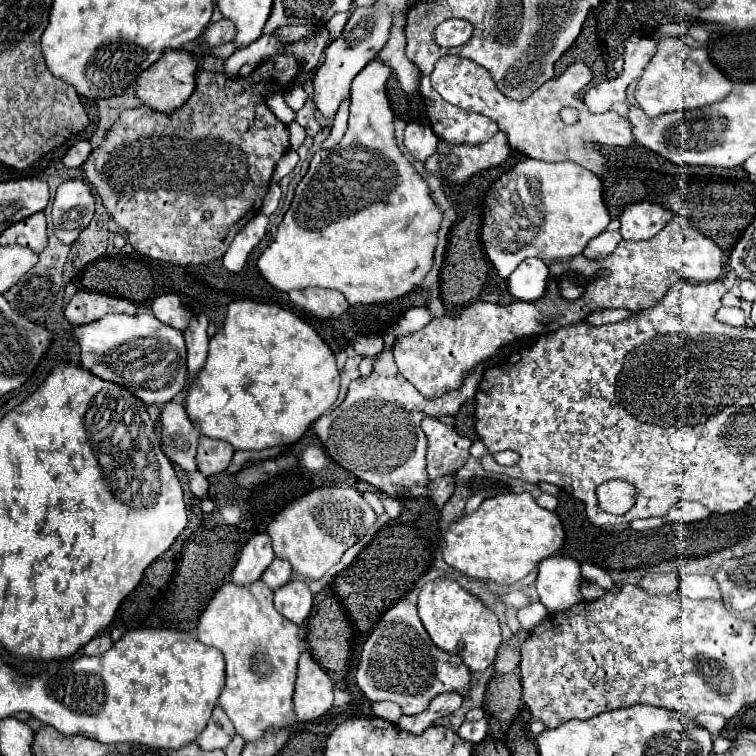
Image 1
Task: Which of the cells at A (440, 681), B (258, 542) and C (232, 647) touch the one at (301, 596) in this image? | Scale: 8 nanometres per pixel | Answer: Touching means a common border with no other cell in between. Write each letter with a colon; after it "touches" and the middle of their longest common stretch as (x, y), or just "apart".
A: apart
B: apart
C: touches (281, 613)

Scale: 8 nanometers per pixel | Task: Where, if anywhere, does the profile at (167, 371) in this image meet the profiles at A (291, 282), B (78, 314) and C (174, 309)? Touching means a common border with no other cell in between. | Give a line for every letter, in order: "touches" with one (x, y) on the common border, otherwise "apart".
A: apart
B: touches (104, 315)
C: touches (165, 323)

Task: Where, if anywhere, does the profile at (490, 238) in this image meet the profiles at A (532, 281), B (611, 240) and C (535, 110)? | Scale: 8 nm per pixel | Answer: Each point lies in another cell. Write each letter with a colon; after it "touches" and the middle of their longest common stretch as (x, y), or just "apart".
A: touches (525, 259)
B: touches (592, 239)
C: touches (575, 163)

